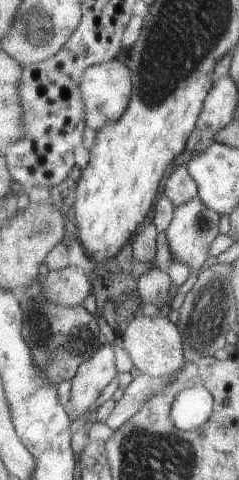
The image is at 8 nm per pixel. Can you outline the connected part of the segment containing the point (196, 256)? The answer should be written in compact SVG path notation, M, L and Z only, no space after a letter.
M199 196L174 208L174 219L165 232L167 242L172 258L190 266L192 274L198 274L196 271L200 270L204 266L204 262L210 257L210 246L216 240L216 236L220 235L220 218L222 216L216 210L208 208Z

